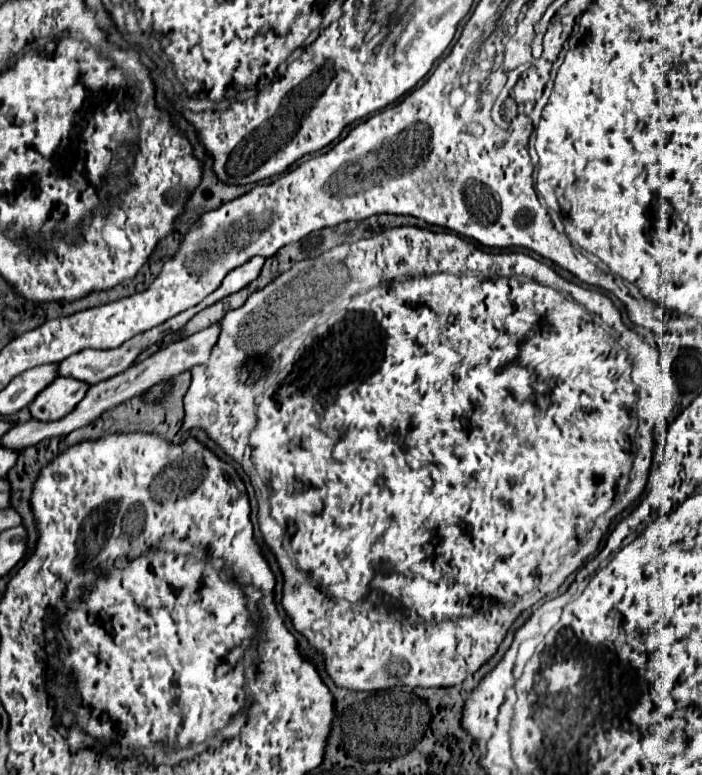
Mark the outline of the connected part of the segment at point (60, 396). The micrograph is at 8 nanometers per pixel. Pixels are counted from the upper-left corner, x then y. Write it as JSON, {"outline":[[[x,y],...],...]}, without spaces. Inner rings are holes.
{"outline":[[[58,378],[50,386],[46,386],[30,404],[32,418],[48,422],[58,420],[72,412],[76,404],[86,396],[88,384],[74,378]]]}

